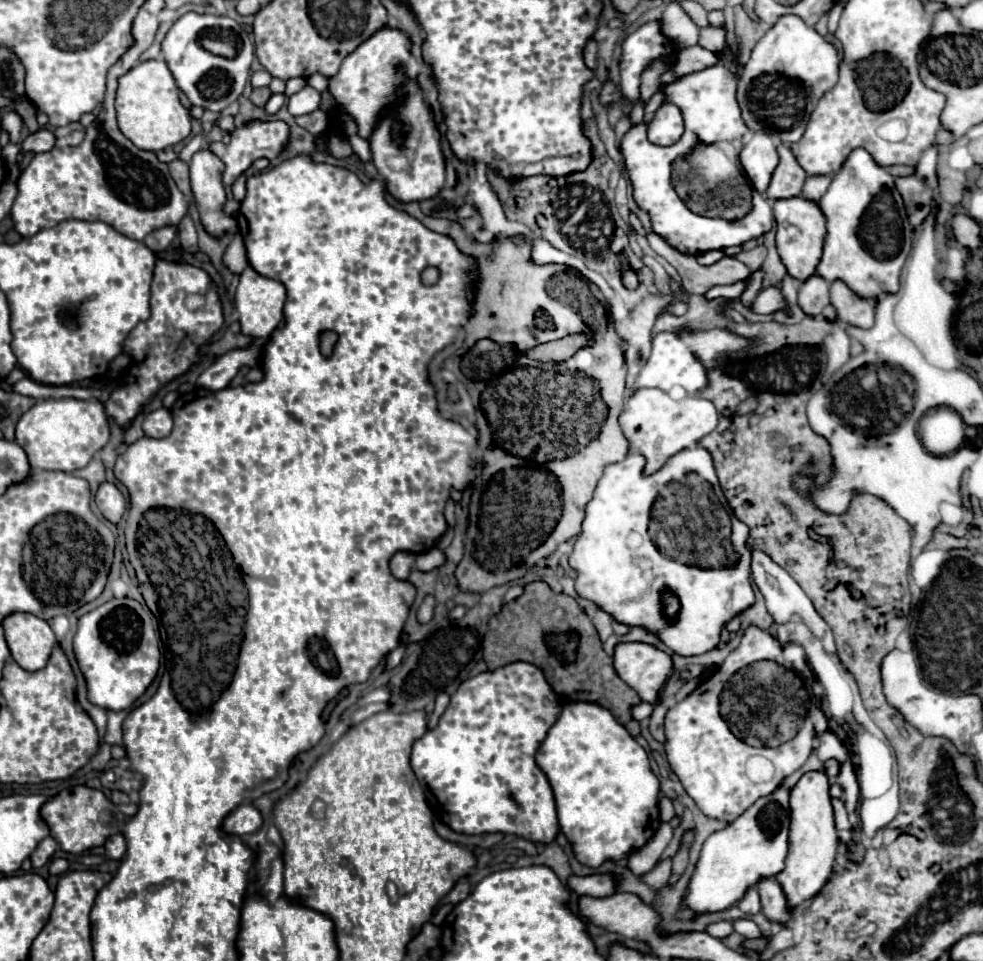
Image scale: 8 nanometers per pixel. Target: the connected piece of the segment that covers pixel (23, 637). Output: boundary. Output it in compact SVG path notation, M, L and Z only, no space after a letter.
M13 613L3 621L11 657L25 671L39 671L57 645L57 637L47 621L31 613Z

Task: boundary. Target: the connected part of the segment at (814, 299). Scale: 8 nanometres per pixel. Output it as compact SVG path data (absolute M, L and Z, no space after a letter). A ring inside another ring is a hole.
M817 273L811 275L799 287L799 305L807 315L819 315L823 307L829 303L829 281L819 277Z

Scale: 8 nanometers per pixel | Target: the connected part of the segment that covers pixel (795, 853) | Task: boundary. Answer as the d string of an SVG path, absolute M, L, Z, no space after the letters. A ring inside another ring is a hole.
M807 771L790 790L789 849L785 859L785 869L777 875L777 881L791 901L791 909L799 907L803 901L813 899L829 881L837 853L837 829L833 821L833 805L829 797L829 781L823 771Z

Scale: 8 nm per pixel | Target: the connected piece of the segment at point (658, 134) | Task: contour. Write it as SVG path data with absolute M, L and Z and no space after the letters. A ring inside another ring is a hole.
M663 103L649 123L649 141L655 145L673 145L683 135L683 117L677 105Z

